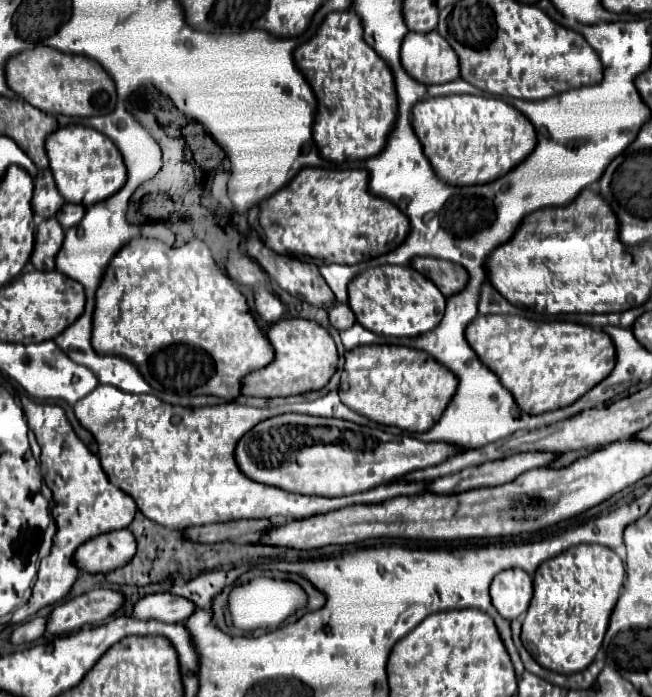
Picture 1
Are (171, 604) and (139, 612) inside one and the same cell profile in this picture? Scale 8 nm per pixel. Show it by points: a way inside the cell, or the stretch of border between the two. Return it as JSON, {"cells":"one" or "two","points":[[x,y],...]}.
{"cells":"one","points":[[155,604]]}

